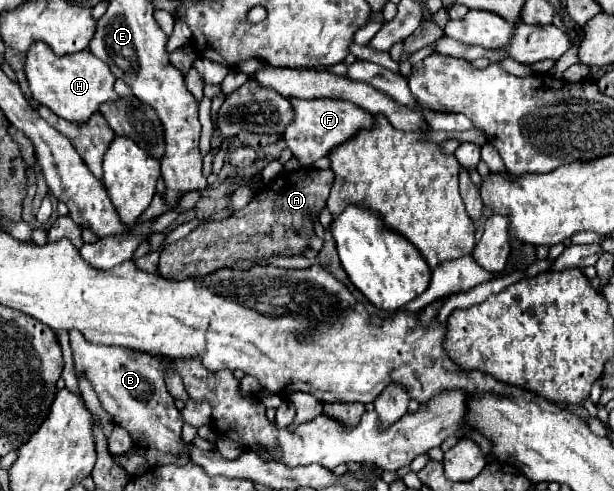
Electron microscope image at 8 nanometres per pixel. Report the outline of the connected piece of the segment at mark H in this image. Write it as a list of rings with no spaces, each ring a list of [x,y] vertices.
[[[35,42],[25,60],[25,74],[29,80],[29,88],[33,98],[39,104],[45,104],[57,116],[69,122],[89,122],[89,118],[99,112],[99,106],[105,102],[119,100],[115,92],[115,76],[111,74],[109,66],[97,60],[91,50],[81,50],[69,56],[57,56],[53,50],[41,42]]]

